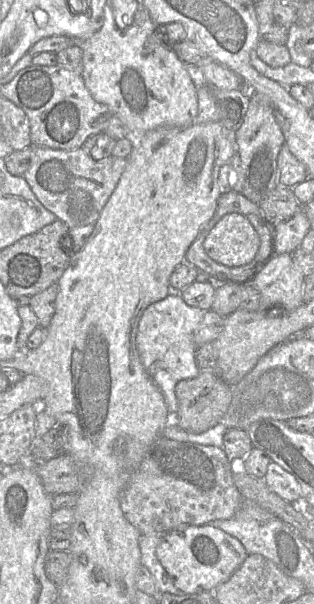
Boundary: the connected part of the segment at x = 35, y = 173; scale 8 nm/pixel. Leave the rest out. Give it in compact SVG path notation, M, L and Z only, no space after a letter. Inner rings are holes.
M32 147L32 162L22 177L27 181L39 202L69 228L95 224L125 170L127 158L112 155L101 160L93 160L82 147L74 150Z

